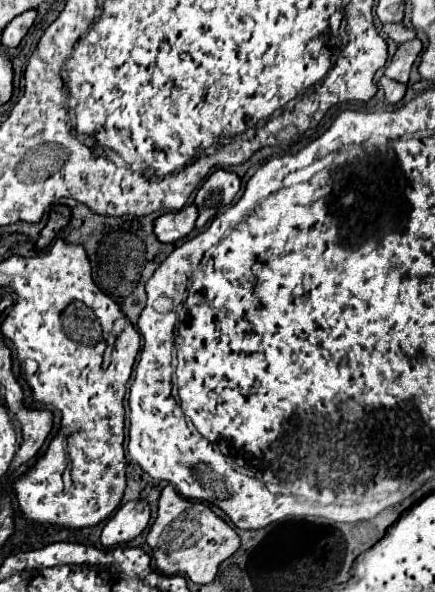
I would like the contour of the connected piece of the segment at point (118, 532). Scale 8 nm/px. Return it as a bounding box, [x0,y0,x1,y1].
[101,500,149,548]

